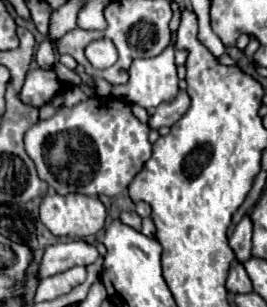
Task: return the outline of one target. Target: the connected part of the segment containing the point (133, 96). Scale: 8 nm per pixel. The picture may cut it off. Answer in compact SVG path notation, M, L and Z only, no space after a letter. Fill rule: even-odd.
M171 43L154 58L138 58L130 66L130 80L114 88L114 96L142 108L156 108L162 102L174 100L178 94L178 74Z

